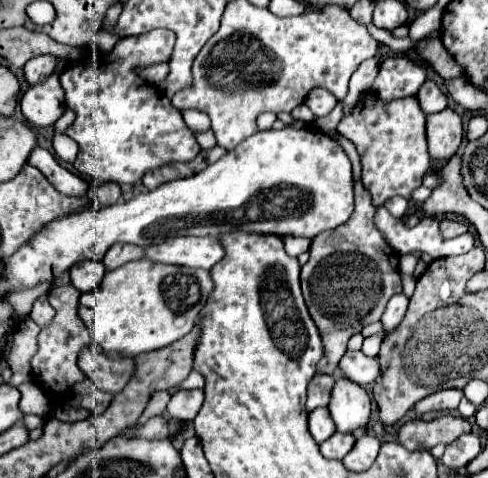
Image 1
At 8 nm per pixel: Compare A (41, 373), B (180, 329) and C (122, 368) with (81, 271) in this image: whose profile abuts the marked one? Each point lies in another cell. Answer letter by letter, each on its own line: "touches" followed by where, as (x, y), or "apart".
A: touches (76, 288)
B: touches (97, 286)
C: apart

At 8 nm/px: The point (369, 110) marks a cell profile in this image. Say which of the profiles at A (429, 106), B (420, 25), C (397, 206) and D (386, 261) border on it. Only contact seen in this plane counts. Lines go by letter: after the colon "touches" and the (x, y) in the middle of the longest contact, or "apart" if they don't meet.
A: touches (420, 106)
B: apart
C: touches (395, 196)
D: touches (369, 193)

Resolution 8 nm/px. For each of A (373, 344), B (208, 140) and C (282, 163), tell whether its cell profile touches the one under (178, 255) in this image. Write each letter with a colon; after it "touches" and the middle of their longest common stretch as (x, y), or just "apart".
A: apart
B: apart
C: touches (183, 235)

